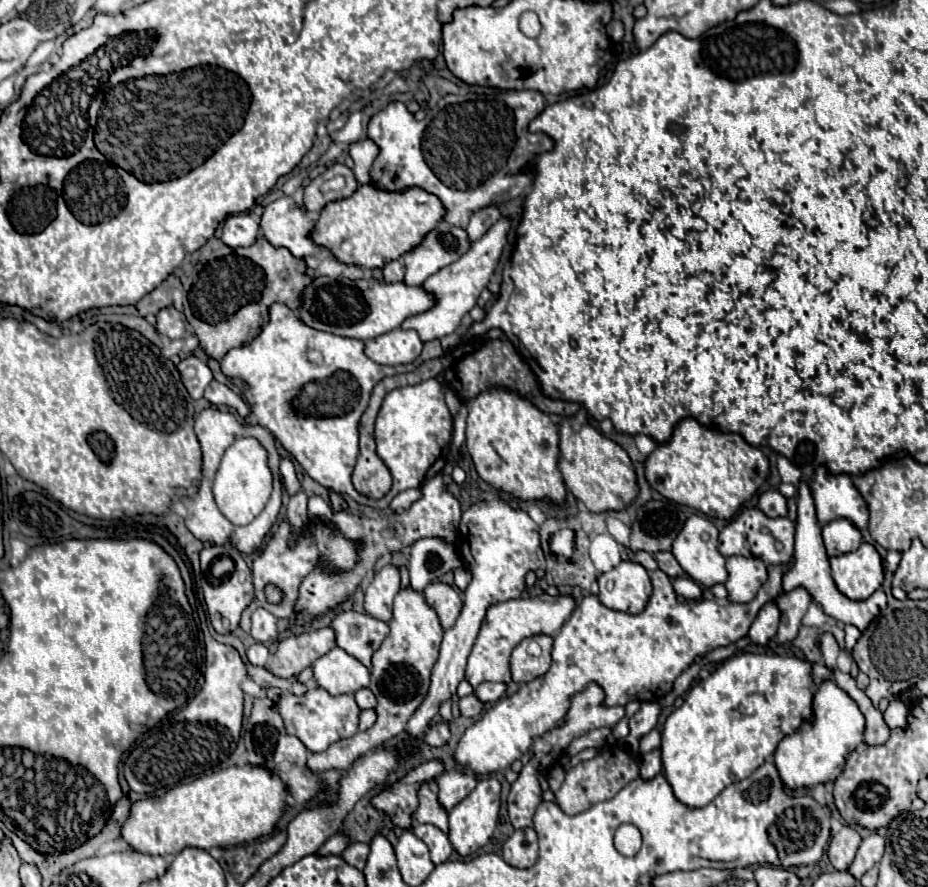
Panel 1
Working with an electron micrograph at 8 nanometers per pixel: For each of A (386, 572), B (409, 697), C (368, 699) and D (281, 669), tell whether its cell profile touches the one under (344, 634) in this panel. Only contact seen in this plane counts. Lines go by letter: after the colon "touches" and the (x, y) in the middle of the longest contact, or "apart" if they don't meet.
A: touches (375, 617)
B: touches (379, 645)
C: apart
D: touches (334, 634)

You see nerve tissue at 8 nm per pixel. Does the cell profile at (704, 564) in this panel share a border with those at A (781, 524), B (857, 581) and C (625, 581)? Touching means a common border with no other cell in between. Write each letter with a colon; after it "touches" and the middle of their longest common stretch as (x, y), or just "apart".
A: touches (717, 547)
B: apart
C: apart

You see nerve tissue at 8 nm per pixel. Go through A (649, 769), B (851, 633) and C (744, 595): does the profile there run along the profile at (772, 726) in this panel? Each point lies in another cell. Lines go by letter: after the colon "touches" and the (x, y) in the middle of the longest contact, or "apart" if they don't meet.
A: touches (660, 760)
B: apart
C: apart

